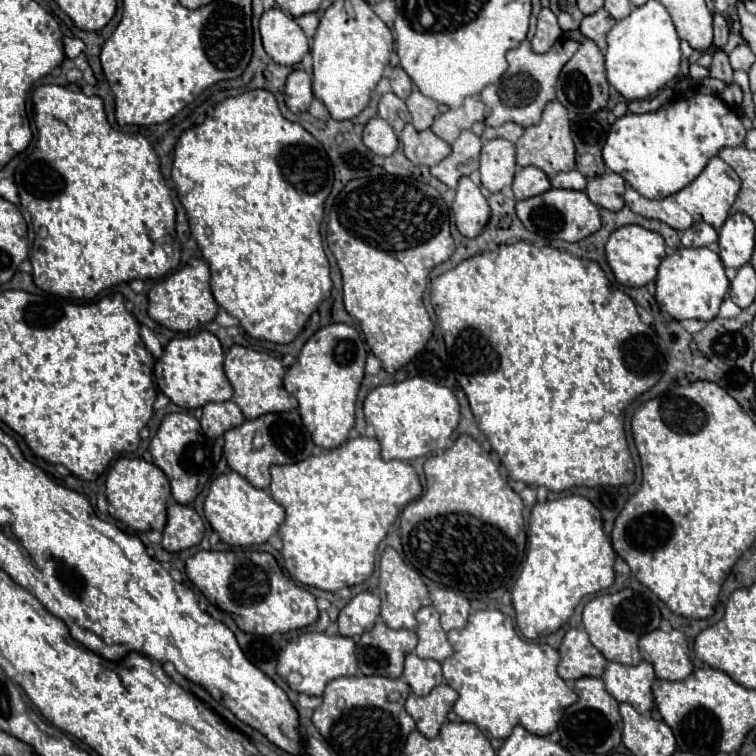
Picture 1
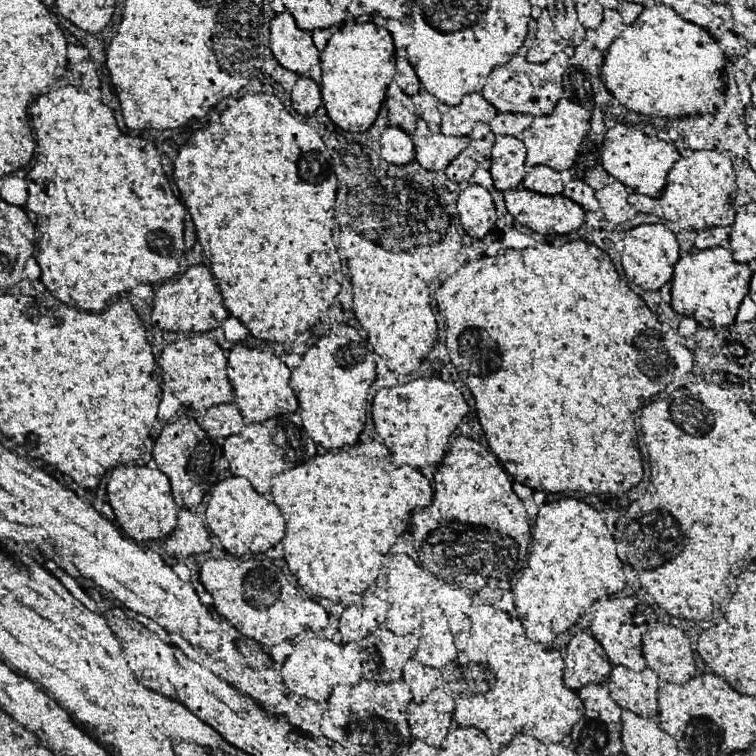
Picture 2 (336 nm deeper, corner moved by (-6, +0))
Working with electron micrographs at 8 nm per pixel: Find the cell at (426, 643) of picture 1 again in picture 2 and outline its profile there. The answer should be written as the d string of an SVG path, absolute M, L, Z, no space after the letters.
M431 605L423 613L423 629L421 629L421 647L419 647L419 661L423 665L445 667L457 657L457 647L453 633L443 617L443 613Z

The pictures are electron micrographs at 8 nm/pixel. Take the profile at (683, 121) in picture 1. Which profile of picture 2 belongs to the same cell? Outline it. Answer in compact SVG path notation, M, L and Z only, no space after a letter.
M615 123L607 129L602 146L600 147L600 163L603 169L635 193L643 193L649 197L657 197L659 191L665 185L665 175L671 163L679 157L679 151L675 145L669 145L665 141L659 141L655 137L647 137L639 131L633 131L631 127L623 123Z

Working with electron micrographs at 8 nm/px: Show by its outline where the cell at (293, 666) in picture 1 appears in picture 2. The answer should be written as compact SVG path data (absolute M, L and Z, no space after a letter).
M305 637L295 651L287 657L283 669L281 669L285 687L289 693L305 697L309 701L327 701L331 695L331 687L335 683L339 685L351 685L361 679L361 665L357 659L357 649L351 643L333 643L329 639L321 637Z

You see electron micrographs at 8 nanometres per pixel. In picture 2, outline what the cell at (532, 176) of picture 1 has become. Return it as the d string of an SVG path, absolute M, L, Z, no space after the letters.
M535 165L527 171L523 179L523 187L539 193L563 193L565 181L559 177L559 173L547 165Z

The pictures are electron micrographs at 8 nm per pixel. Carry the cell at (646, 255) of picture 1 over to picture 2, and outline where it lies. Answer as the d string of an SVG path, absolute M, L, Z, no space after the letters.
M641 223L623 237L623 251L621 251L623 271L627 277L631 277L639 287L643 287L647 291L657 291L667 281L671 281L673 265L675 265L677 257L679 257L677 243L675 243L673 235L661 223Z

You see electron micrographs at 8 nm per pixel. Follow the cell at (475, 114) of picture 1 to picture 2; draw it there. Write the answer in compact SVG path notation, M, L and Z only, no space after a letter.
M469 93L461 99L459 105L449 107L447 117L451 125L445 125L449 131L455 131L455 135L471 135L471 129L477 121L489 125L489 121L495 117L495 107L491 103L487 103L479 93Z

